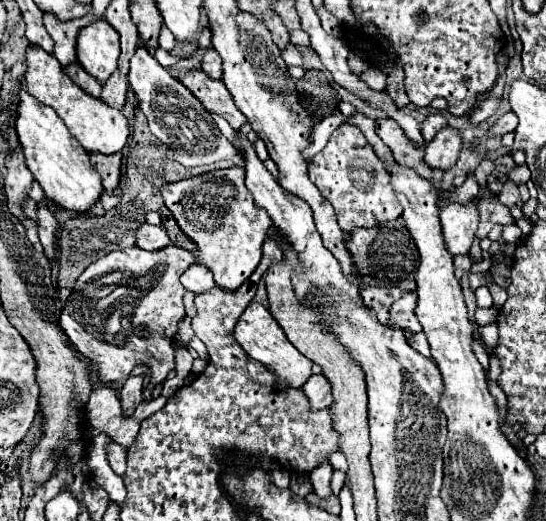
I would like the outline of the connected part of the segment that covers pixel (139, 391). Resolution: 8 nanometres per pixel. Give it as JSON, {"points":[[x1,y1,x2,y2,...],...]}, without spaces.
{"points":[[129,376,121,390,123,412,131,416,141,402,143,402,143,376]]}

